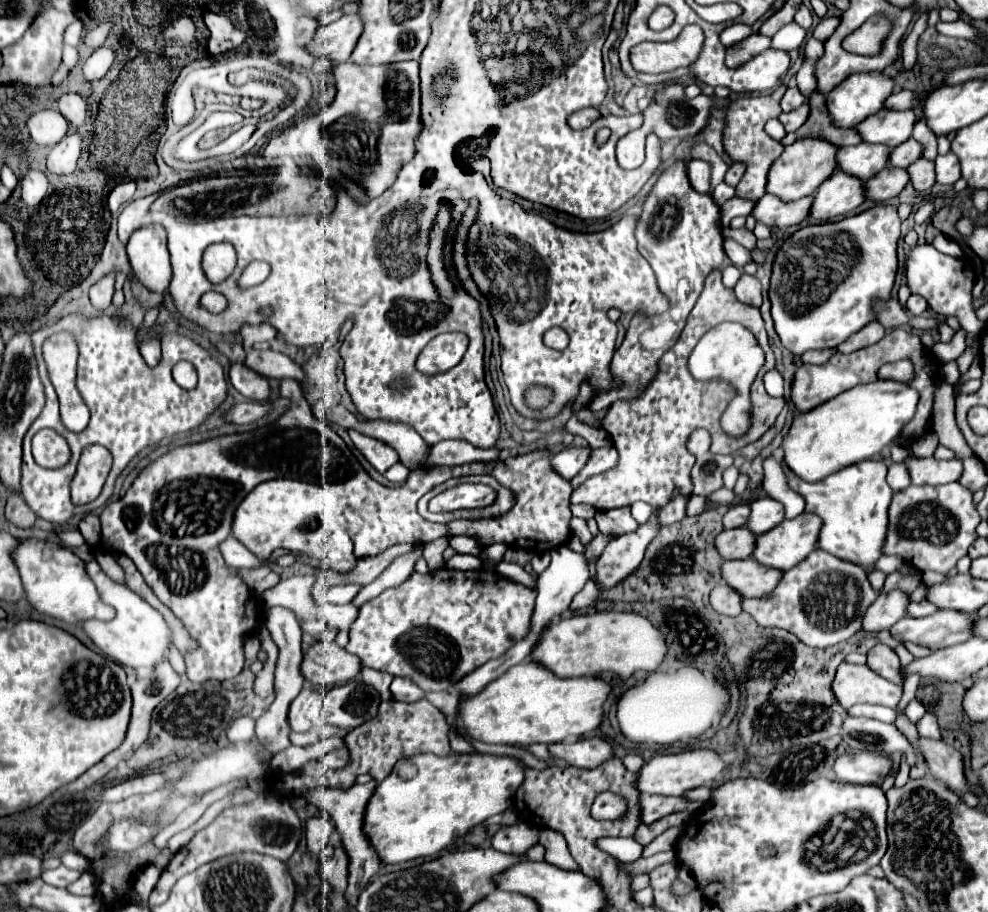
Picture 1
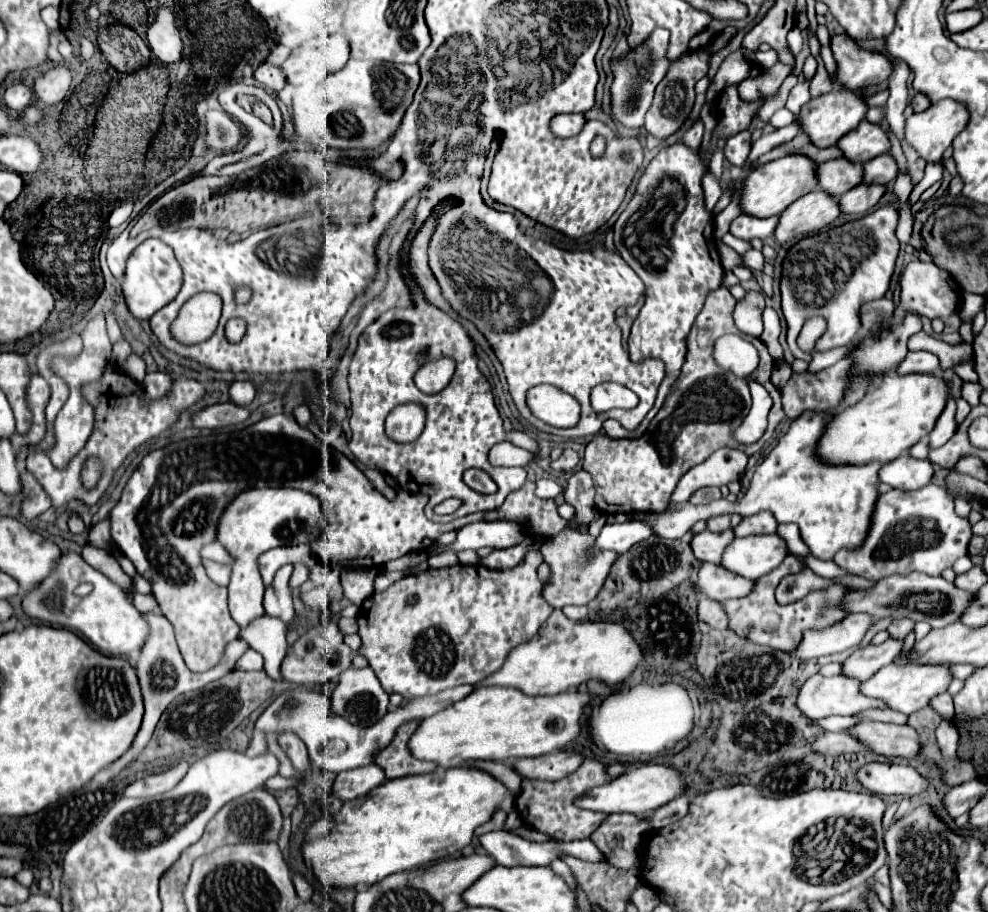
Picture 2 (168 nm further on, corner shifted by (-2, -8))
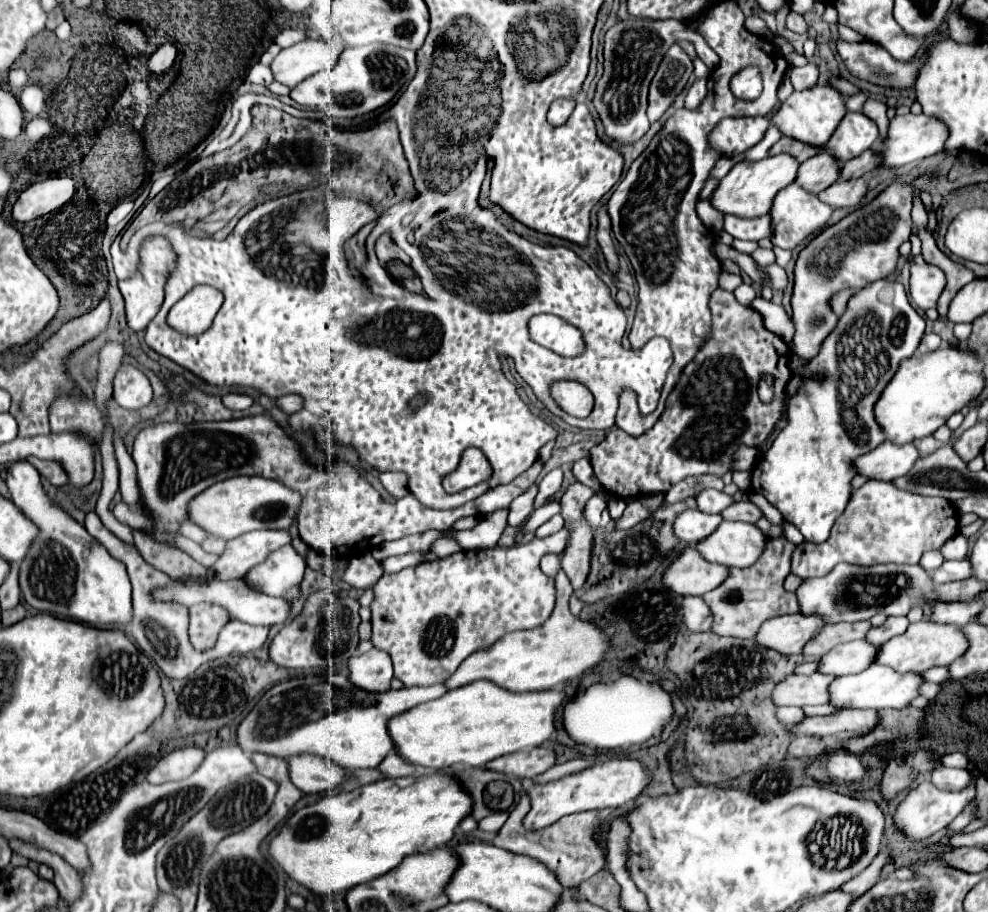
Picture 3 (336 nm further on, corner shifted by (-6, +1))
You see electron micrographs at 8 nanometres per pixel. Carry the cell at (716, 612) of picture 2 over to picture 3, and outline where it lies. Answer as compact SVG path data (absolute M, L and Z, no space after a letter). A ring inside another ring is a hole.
M684 597L682 601L682 625L690 633L710 631L712 625L712 611L704 603L702 597Z

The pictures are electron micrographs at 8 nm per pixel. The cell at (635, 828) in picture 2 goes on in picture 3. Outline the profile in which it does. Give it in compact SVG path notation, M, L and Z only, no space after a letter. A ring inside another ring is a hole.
M518 803L516 809L510 813L508 821L504 823L504 827L500 829L500 833L496 835L496 839L492 841L494 845L498 845L506 851L512 851L512 853L530 855L530 857L546 863L546 867L550 867L550 871L554 871L556 879L560 883L564 883L566 889L578 887L582 881L590 879L600 869L604 869L606 857L604 857L604 851L598 847L598 843L594 839L596 831L600 829L598 811L572 813L572 815L566 815L566 817L558 819L550 827L538 829L538 831L528 831L528 829L522 827L522 811L528 811L528 809L522 809L522 805Z

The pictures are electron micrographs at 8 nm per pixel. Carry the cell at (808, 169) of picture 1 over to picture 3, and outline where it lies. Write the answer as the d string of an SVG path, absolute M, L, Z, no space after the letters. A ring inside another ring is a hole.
M786 153L764 157L760 161L736 163L732 171L728 171L728 175L720 179L718 187L710 195L710 203L724 215L736 215L736 217L748 217L748 219L766 215L772 207L776 193L794 181L796 171L798 171L798 161Z

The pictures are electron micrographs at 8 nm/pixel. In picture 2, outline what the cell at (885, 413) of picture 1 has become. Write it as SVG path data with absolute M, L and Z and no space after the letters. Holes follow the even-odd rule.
M890 372L884 380L882 386L876 390L868 392L858 404L852 404L834 416L828 418L822 436L816 446L816 456L824 464L868 464L868 462L892 462L900 454L904 454L910 446L914 446L920 438L924 438L936 424L936 418L944 410L948 398L948 386L942 382L942 378L934 376L898 376L896 372Z

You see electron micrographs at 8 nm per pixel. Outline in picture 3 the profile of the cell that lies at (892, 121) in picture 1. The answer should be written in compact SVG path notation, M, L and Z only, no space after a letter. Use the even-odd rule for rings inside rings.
M846 113L842 123L836 127L834 135L822 147L838 161L848 161L858 157L862 151L870 149L878 141L878 127L864 113Z

